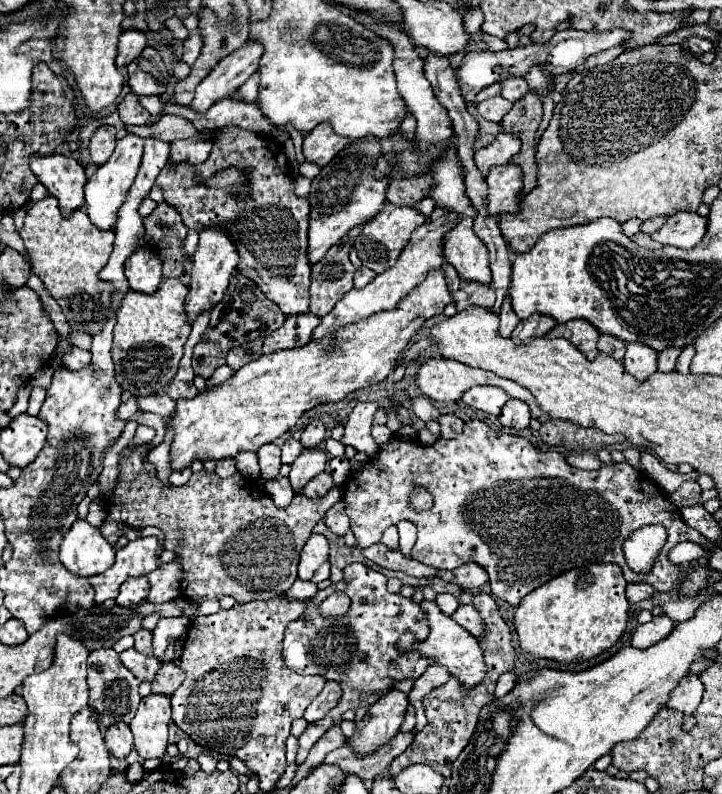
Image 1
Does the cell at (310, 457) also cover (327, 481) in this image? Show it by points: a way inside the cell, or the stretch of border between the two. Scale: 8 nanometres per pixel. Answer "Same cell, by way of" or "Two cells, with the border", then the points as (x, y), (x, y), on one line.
Two cells, with the border (302, 493), (302, 489), (309, 483), (309, 480), (312, 480), (315, 476), (318, 476), (321, 472), (325, 471)

